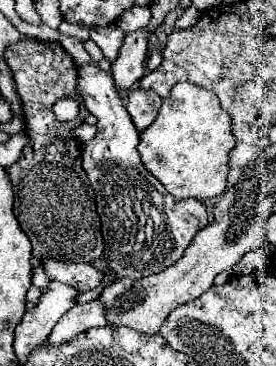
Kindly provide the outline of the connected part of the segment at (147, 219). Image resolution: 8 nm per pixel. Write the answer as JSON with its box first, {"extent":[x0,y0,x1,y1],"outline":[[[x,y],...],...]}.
{"extent":[79,63,207,279],"outline":[[[95,63],[79,67],[79,93],[85,99],[87,109],[99,119],[97,121],[97,135],[85,143],[83,147],[83,167],[87,171],[87,177],[91,181],[91,187],[95,191],[97,199],[97,211],[101,217],[101,233],[105,239],[105,253],[103,259],[109,263],[109,271],[115,273],[117,279],[131,277],[141,279],[145,275],[159,273],[167,267],[171,267],[187,249],[191,239],[207,227],[207,209],[197,199],[185,199],[175,201],[167,189],[143,167],[137,145],[139,145],[139,131],[133,125],[127,109],[123,107],[121,93],[113,81],[113,75],[101,71]]]}

